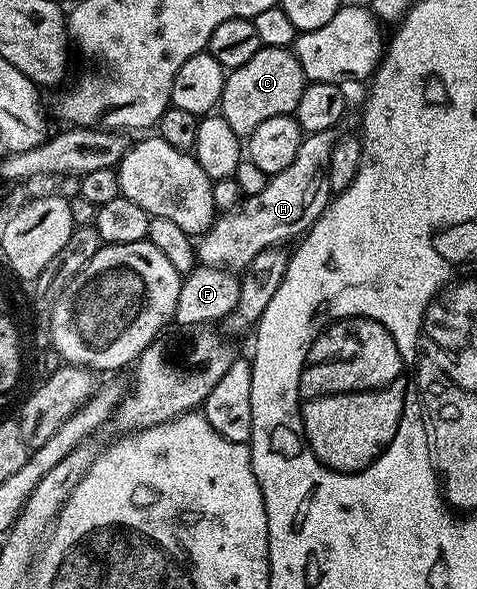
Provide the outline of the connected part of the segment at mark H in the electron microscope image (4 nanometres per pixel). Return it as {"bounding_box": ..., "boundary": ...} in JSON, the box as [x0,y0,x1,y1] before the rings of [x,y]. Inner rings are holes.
{"bounding_box":[196,131,334,269],"boundary":[[[333,131],[306,134],[299,153],[295,153],[295,161],[278,175],[269,176],[263,193],[248,196],[232,213],[214,218],[213,226],[196,244],[196,258],[207,267],[244,269],[263,249],[285,245],[288,239],[304,236],[331,202],[325,174],[334,142]]]}

